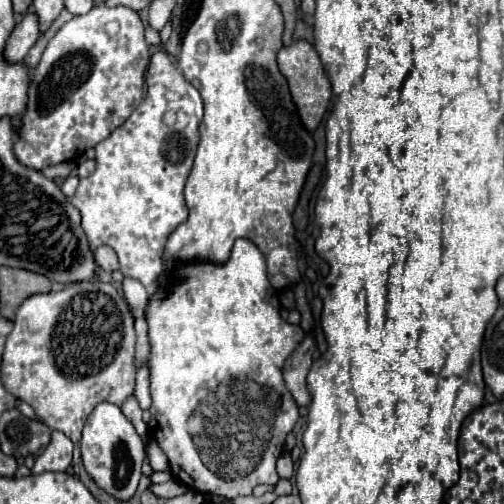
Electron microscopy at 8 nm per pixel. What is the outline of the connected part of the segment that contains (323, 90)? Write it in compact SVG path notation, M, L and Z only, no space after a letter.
M299 39L299 41L293 41L293 45L289 45L289 47L281 47L281 51L277 53L277 63L279 63L279 71L289 81L289 89L291 89L293 101L299 109L303 125L309 131L313 131L321 123L321 119L327 111L329 99L331 99L331 83L329 83L327 71L323 69L323 63L321 63L317 51L313 49L311 43L307 43L305 39Z

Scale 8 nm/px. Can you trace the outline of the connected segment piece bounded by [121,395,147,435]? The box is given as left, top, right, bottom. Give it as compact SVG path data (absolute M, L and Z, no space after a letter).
M129 395L121 409L123 409L125 417L127 417L127 419L131 419L131 423L133 423L133 425L135 425L135 429L137 429L137 433L139 433L139 435L145 435L145 433L147 433L147 425L145 425L145 423L143 423L143 419L141 419L141 407L139 407L139 403L137 403L135 395Z

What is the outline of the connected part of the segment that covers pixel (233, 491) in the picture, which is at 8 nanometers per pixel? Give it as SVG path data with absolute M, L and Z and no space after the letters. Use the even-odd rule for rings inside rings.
M237 239L229 261L221 267L195 261L177 267L175 275L179 277L179 285L169 287L169 297L151 301L147 307L153 397L149 437L155 437L167 455L171 473L193 491L223 497L251 495L257 485L275 485L279 481L275 463L283 451L285 435L299 417L299 409L291 393L287 393L281 371L285 359L303 341L305 333L299 325L289 325L281 319L279 299L269 283L265 257L249 239ZM229 379L239 381L235 389L217 387Z

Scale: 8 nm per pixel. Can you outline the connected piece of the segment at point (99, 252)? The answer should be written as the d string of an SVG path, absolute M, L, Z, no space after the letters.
M107 245L95 249L95 261L97 261L97 265L99 265L103 271L107 271L107 273L113 273L115 269L119 269L117 253L115 253L111 247L107 247Z

